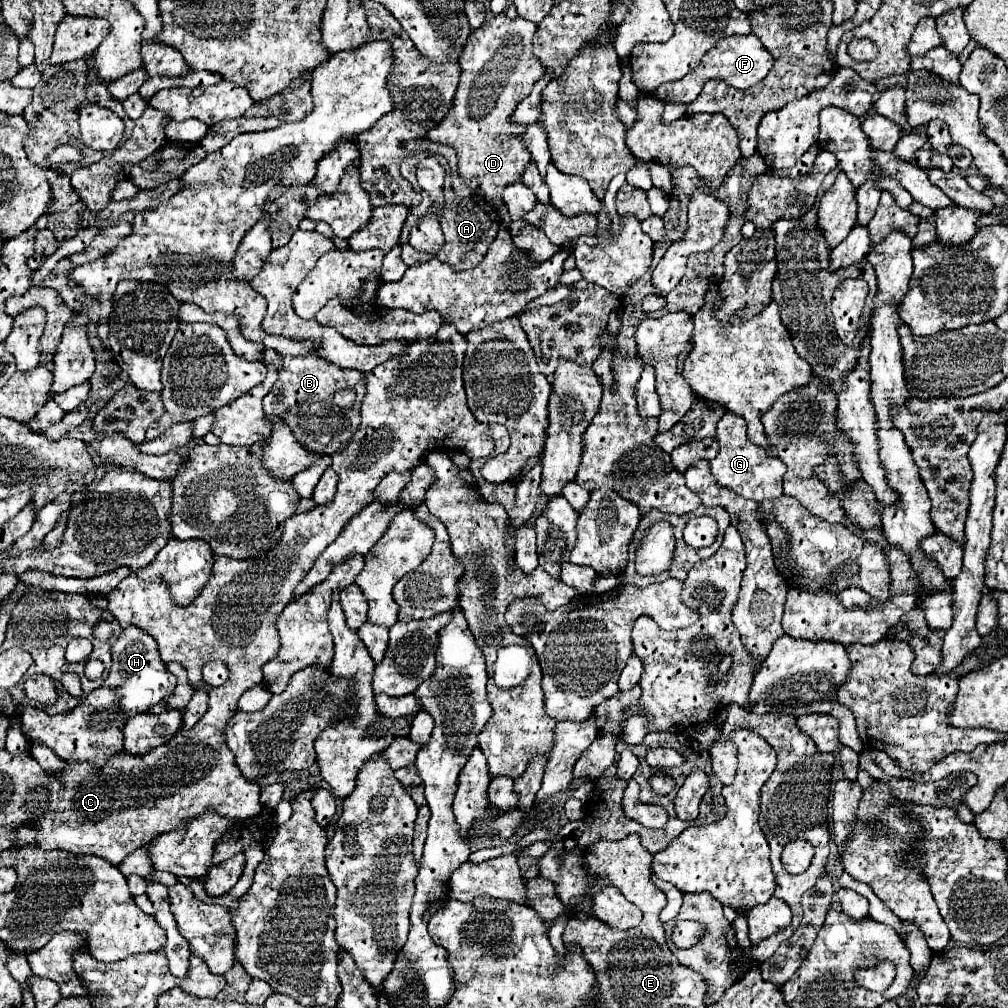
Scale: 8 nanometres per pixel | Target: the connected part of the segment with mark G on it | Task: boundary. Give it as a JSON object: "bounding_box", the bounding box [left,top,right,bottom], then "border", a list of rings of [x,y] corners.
{"bounding_box":[709,412,787,502],"border":[[[727,412],[719,424],[717,424],[717,442],[719,442],[719,452],[717,456],[709,462],[711,474],[715,476],[717,484],[723,488],[729,488],[737,492],[743,498],[761,502],[767,498],[779,498],[783,494],[783,474],[787,472],[785,464],[777,456],[771,456],[765,448],[755,446],[745,432],[745,420],[741,416],[733,416],[733,412]]]}

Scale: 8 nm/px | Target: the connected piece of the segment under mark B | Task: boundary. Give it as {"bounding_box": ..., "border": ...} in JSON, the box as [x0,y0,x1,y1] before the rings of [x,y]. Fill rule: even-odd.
{"bounding_box":[263,350,367,454],"border":[[[273,350],[263,352],[265,364],[275,364],[279,368],[279,378],[271,392],[263,398],[263,410],[267,416],[281,418],[299,444],[315,442],[315,448],[309,448],[319,454],[341,452],[361,424],[361,402],[365,396],[367,376],[357,370],[347,370],[337,364],[331,364],[319,356],[279,356]],[[355,390],[355,406],[351,410],[341,410],[331,402],[333,392]]]}

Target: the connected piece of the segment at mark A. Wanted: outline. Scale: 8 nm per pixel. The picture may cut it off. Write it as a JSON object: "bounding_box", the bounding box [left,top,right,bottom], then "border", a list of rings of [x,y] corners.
{"bounding_box":[437,174,501,272],"border":[[[447,174],[445,178],[445,188],[443,188],[443,216],[439,218],[441,222],[441,230],[445,234],[445,246],[441,248],[441,252],[437,254],[437,258],[445,264],[449,264],[451,268],[455,268],[457,272],[463,270],[471,270],[475,268],[487,254],[491,242],[497,236],[497,230],[501,226],[499,220],[499,212],[495,208],[489,208],[489,204],[485,204],[483,196],[467,196],[467,198],[459,198],[453,190],[451,190],[451,178]]]}

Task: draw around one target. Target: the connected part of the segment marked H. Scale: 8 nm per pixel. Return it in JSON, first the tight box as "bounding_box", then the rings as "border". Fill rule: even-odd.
{"bounding_box":[23,628,175,768],"border":[[[125,628],[115,640],[113,666],[105,684],[87,694],[71,712],[49,716],[47,712],[29,706],[23,716],[23,734],[37,744],[51,748],[61,760],[67,762],[91,762],[103,768],[109,758],[123,752],[123,724],[129,716],[147,712],[153,704],[159,704],[175,688],[175,676],[167,672],[159,658],[155,640],[139,628]]]}

